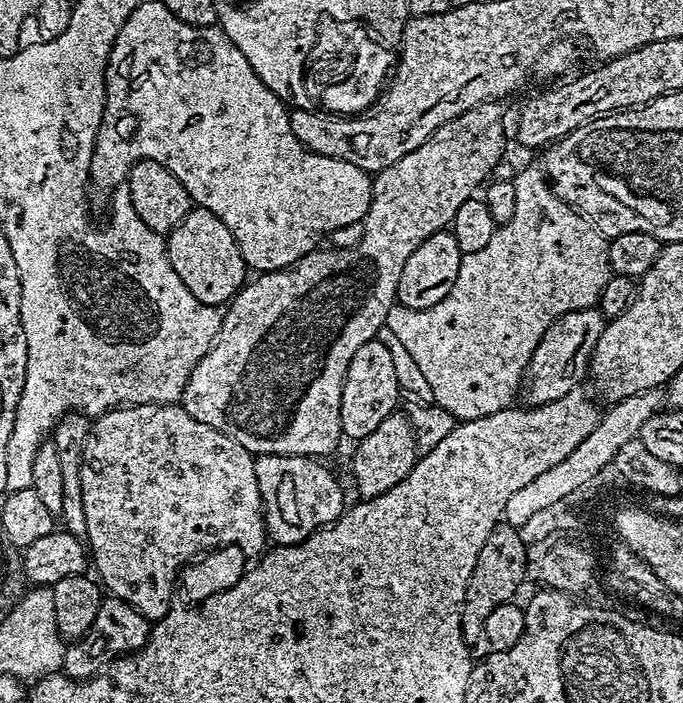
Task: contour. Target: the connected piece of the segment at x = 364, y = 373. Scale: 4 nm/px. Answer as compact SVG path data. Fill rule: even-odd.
M377 338L366 342L366 346L360 347L358 354L350 358L350 366L346 370L342 386L340 431L347 439L349 436L352 442L359 442L366 438L366 434L374 434L374 429L398 408L396 399L400 396L400 380L396 377L396 360L382 341L383 339Z

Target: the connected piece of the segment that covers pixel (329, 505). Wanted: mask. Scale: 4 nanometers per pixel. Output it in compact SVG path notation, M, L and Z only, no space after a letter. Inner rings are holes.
M256 456L254 474L258 478L264 526L276 546L301 544L320 528L327 528L346 511L344 488L327 468L327 463L310 456Z

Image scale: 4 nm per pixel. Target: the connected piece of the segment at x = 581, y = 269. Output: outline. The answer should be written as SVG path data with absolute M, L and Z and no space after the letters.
M521 167L512 185L514 186L514 198L516 199L514 202L514 218L510 218L507 223L499 225L494 238L490 238L490 242L486 242L486 246L482 246L482 250L465 252L461 255L458 278L454 278L454 286L450 290L450 294L446 294L446 298L442 298L442 302L438 302L429 308L407 308L404 304L397 302L392 305L388 315L386 332L389 332L404 347L405 354L412 359L413 366L420 371L421 378L428 383L428 388L432 391L433 398L431 399L434 404L441 407L442 410L448 411L457 422L486 418L486 414L498 414L498 410L513 407L515 400L512 399L515 396L517 399L518 393L521 391L522 381L528 371L530 358L549 326L567 312L577 312L583 308L593 307L599 301L609 276L613 275L612 267L608 261L608 240L604 233L599 232L597 228L593 228L589 220L581 216L575 208L571 208L565 200L558 198L558 194L554 194L554 190L548 182L548 177L544 174L543 167Z

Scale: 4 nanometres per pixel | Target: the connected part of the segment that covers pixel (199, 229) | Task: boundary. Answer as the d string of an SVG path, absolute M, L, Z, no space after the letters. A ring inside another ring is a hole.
M193 206L173 232L167 233L168 257L174 274L182 278L186 290L203 304L224 306L244 287L246 265L236 239L210 210Z

